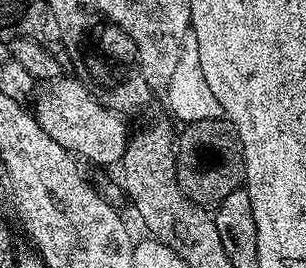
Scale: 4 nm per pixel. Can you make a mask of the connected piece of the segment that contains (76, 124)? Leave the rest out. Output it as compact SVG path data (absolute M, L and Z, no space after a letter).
M59 77L51 79L45 84L46 87L42 92L39 90L38 104L32 107L32 114L38 120L38 124L44 129L44 133L48 133L48 137L52 137L52 141L56 141L65 149L73 153L75 156L81 157L83 160L91 159L94 163L114 163L121 164L122 154L128 142L128 130L126 131L126 123L121 119L117 110L106 107L95 97L94 94L86 88L85 83L81 83L76 77Z

